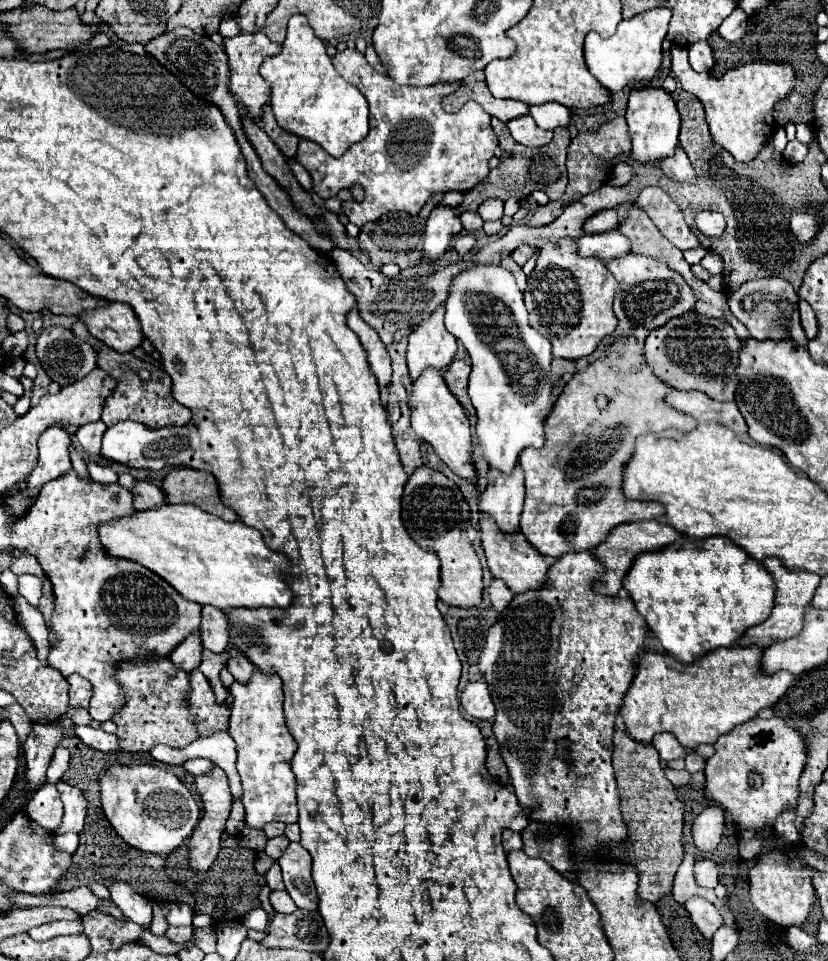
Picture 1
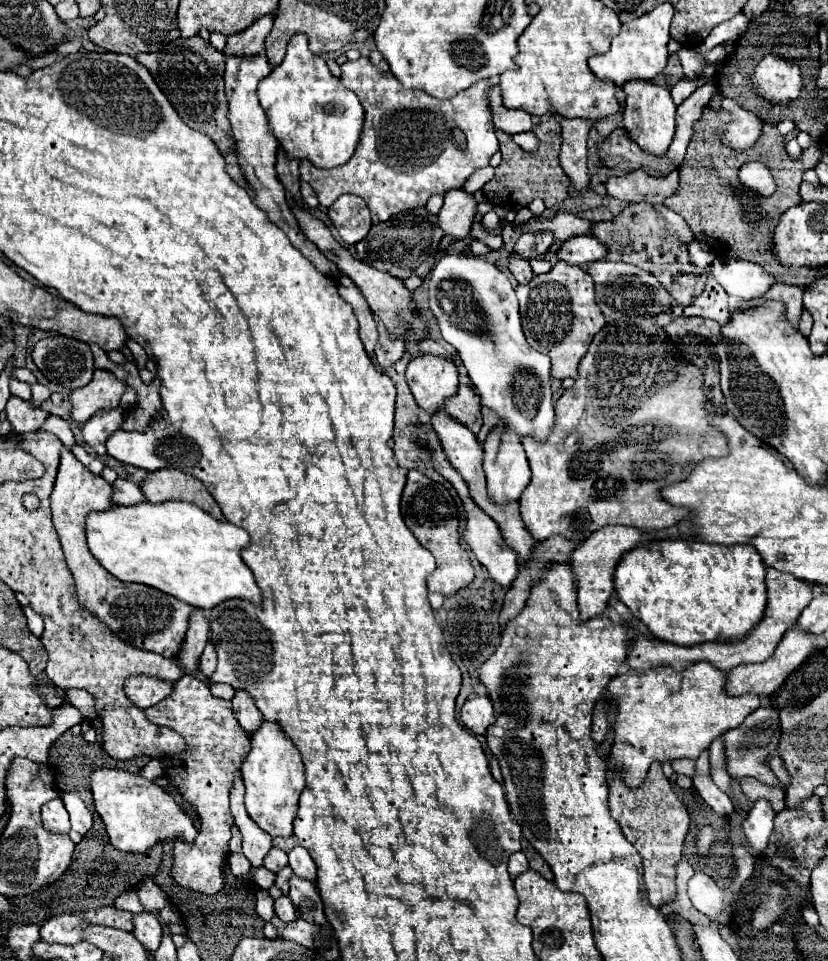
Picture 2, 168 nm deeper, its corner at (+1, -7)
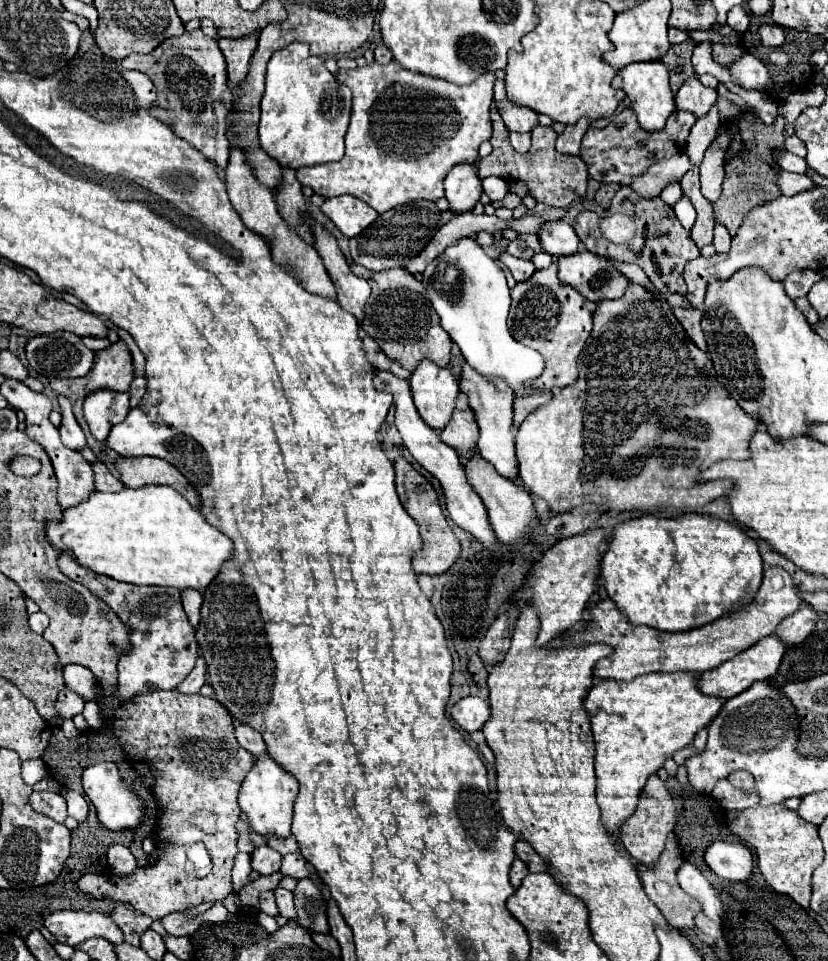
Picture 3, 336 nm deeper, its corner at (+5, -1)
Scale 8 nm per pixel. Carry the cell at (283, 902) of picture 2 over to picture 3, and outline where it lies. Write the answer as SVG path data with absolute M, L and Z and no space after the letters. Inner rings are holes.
M274 889L274 895L276 895L280 917L284 917L288 921L294 921L296 919L296 911L294 911L294 901L292 901L292 891Z

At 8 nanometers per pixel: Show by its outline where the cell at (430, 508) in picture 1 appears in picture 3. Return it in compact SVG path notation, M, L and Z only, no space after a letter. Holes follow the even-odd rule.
M398 457L394 461L394 469L396 469L396 491L398 491L398 497L402 501L402 507L418 523L420 535L424 541L422 551L416 553L416 557L412 561L412 567L418 575L442 575L458 559L460 543L458 543L456 535L452 533L452 529L448 527L448 521L446 521L442 507L440 507L440 501L438 501L438 493L434 491L432 483L424 475L420 475L404 457Z

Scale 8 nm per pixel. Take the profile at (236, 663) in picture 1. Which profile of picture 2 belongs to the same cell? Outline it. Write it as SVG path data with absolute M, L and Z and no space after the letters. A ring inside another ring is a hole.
M236 691L232 703L234 703L236 721L240 723L242 731L248 737L252 737L252 731L256 731L256 727L260 727L260 723L262 723L262 713L256 709L252 697L246 691Z

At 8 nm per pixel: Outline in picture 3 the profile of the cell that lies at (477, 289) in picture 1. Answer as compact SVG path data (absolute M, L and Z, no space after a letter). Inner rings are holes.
M460 239L460 243L450 245L442 255L442 261L448 265L428 265L424 269L422 283L428 291L432 309L440 317L442 329L450 335L450 339L458 345L464 361L476 369L486 379L504 379L506 385L518 393L518 389L526 389L528 381L534 381L544 371L544 357L530 347L518 343L508 331L508 311L510 311L510 291L506 285L504 271L484 253L484 249L474 239Z

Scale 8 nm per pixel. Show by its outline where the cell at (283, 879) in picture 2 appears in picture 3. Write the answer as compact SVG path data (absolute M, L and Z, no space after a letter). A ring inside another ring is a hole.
M290 853L282 859L282 867L280 867L280 873L282 875L288 875L288 877L294 877L294 879L302 879L302 877L308 877L310 871L302 859L300 853Z

